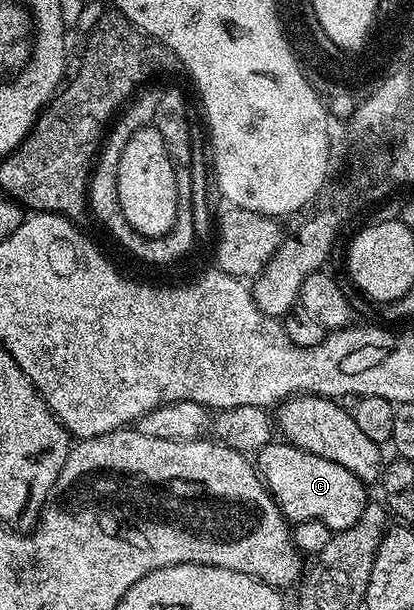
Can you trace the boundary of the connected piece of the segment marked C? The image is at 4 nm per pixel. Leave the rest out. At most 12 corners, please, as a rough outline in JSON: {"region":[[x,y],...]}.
{"region":[[272,440],[257,469],[291,524],[357,521],[368,487],[349,468]]}

